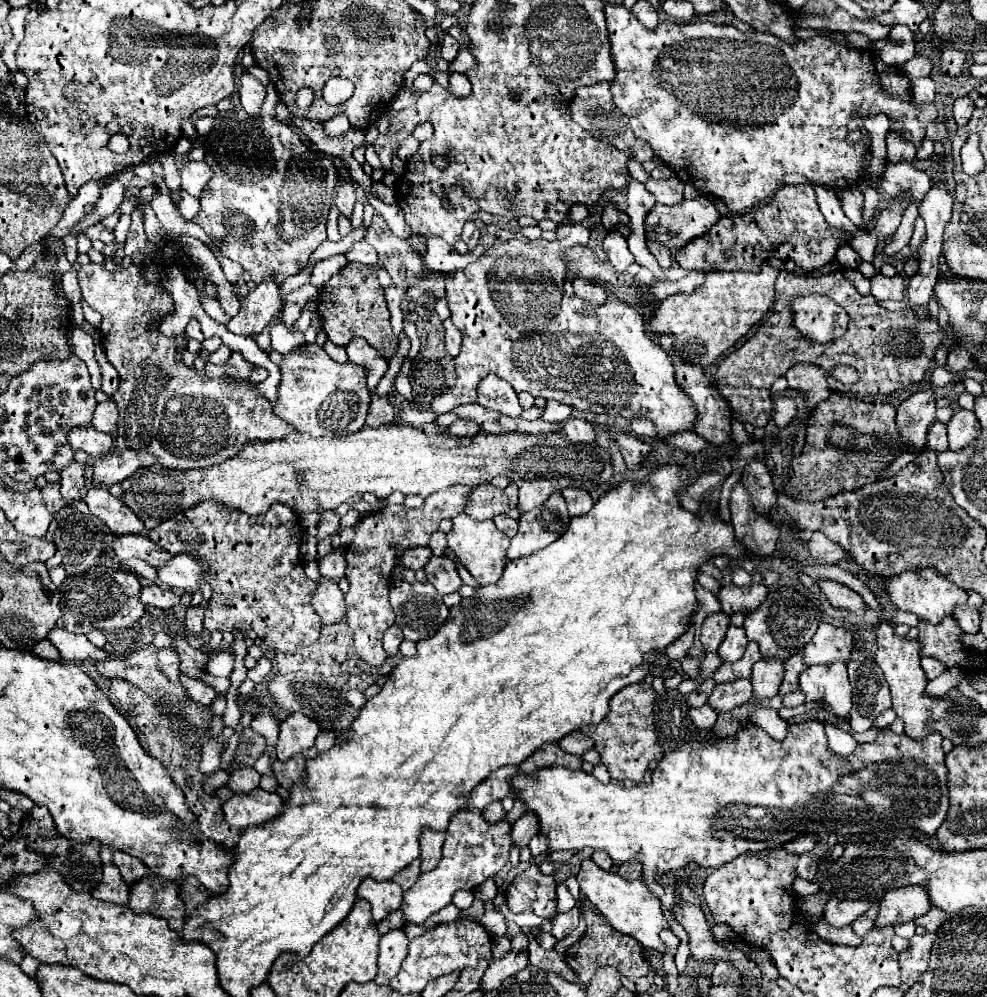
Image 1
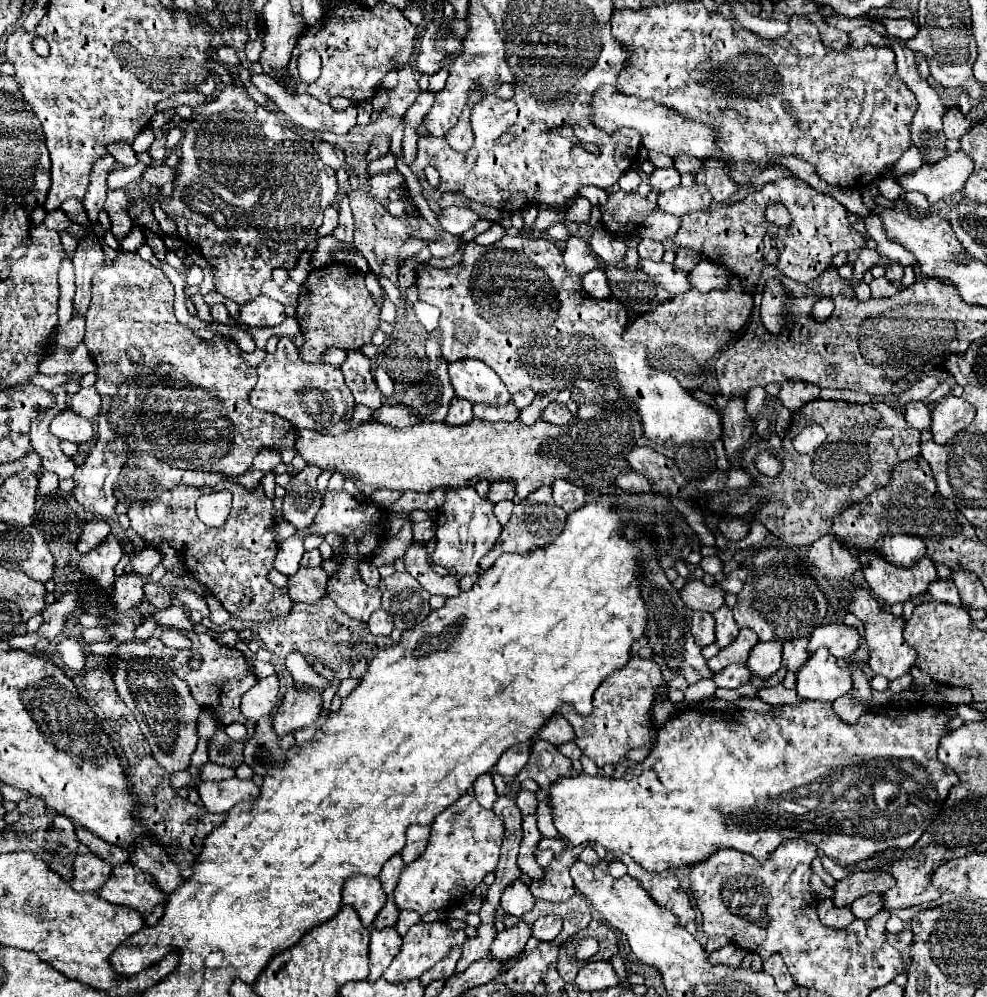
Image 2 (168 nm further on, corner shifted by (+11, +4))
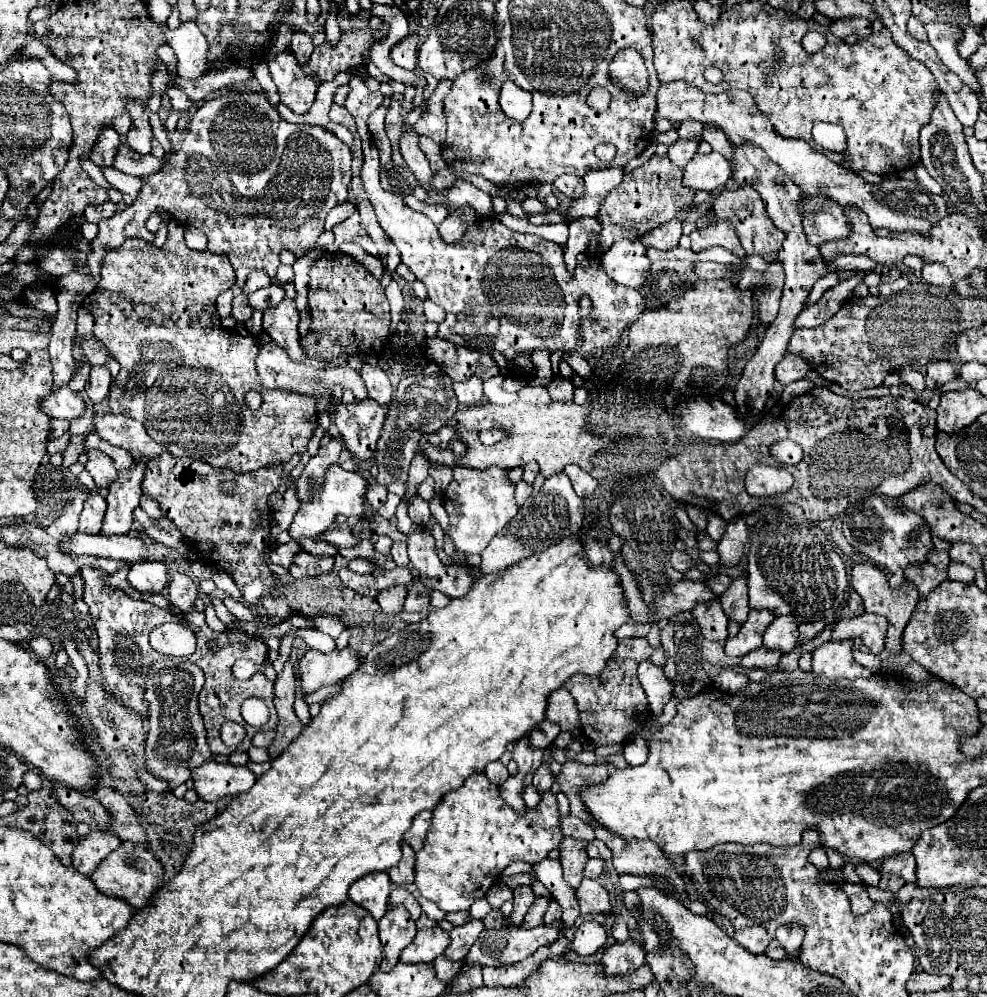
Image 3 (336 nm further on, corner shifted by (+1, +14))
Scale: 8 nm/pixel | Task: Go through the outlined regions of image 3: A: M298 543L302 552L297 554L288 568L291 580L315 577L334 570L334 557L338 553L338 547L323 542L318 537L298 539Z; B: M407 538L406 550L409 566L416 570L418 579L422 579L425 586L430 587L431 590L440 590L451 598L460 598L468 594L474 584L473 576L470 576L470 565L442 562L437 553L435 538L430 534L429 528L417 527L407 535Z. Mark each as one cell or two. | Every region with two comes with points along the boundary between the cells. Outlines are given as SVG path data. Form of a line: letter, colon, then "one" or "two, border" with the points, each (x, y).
A: two, border (302, 551), (304, 550), (316, 556), (329, 555), (333, 557)
B: one

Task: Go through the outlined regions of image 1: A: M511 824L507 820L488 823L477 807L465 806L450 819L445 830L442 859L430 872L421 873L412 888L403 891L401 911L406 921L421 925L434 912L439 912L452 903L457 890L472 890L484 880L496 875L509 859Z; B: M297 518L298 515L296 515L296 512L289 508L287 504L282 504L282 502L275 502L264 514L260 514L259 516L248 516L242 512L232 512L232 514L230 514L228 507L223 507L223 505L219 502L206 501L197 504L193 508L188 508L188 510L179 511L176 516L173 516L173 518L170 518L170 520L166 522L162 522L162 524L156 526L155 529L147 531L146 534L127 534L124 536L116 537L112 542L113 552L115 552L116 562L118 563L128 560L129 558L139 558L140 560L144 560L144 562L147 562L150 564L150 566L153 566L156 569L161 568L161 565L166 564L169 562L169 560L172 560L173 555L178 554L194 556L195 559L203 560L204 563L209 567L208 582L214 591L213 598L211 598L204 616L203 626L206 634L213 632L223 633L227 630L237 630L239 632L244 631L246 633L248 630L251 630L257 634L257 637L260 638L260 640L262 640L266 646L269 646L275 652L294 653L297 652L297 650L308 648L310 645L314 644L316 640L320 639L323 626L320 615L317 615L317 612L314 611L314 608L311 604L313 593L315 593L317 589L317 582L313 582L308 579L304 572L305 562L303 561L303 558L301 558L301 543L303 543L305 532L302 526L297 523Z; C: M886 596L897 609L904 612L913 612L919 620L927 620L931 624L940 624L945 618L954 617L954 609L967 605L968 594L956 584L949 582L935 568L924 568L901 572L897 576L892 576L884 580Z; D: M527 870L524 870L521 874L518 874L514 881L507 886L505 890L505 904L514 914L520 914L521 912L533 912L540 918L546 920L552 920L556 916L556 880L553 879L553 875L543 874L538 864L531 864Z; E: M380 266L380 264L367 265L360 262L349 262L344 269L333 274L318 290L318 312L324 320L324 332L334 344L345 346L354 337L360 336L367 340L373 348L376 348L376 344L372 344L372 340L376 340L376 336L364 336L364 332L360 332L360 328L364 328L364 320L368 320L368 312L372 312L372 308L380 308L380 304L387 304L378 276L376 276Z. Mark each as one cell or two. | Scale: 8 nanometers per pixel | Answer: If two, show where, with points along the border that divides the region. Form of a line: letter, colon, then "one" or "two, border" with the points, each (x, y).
A: one
B: two, border (146, 533), (159, 545), (172, 555)
C: one
D: one
E: one

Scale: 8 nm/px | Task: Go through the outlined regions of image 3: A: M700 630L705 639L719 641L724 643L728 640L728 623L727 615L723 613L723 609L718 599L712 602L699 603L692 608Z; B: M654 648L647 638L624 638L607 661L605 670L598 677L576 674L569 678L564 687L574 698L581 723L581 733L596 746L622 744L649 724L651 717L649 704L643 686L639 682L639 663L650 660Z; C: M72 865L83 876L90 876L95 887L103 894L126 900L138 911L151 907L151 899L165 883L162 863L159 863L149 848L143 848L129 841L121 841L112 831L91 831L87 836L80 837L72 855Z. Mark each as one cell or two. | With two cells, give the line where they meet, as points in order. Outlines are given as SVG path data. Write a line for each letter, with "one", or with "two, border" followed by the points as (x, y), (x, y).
A: one
B: one
C: two, border (122, 841), (98, 864), (90, 875)

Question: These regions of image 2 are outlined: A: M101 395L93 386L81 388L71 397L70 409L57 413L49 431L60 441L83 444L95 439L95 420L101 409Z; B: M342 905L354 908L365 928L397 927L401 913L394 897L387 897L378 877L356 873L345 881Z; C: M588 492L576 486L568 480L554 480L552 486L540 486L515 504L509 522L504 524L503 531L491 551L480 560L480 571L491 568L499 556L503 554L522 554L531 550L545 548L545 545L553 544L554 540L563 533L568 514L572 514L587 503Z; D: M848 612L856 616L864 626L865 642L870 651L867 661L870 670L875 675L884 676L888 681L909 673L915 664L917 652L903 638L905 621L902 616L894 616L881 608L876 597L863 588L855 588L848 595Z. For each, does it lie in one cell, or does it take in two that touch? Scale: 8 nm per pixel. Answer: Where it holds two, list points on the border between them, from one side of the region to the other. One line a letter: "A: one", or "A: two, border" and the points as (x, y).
A: two, border (70, 409), (82, 416), (94, 422)
B: two, border (388, 897), (374, 917), (371, 927)
C: two, border (552, 486), (551, 494), (553, 500), (567, 514)
D: one

